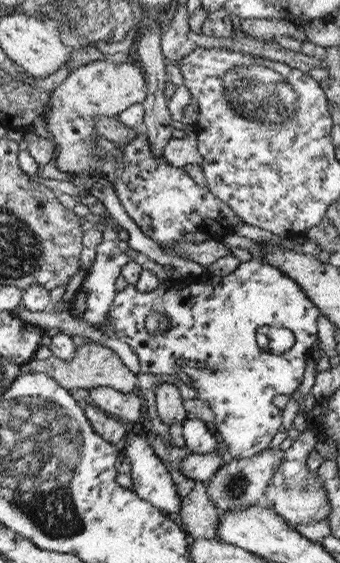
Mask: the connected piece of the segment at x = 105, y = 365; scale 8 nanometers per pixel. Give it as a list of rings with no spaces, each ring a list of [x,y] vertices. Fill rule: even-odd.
[[[95,343],[74,346],[73,356],[69,360],[61,360],[51,354],[43,360],[36,359],[33,356],[27,362],[20,364],[19,369],[23,374],[30,372],[48,374],[55,381],[55,384],[68,392],[78,388],[93,389],[107,386],[117,390],[117,392],[132,393],[138,387],[135,373],[131,372],[112,350]]]

